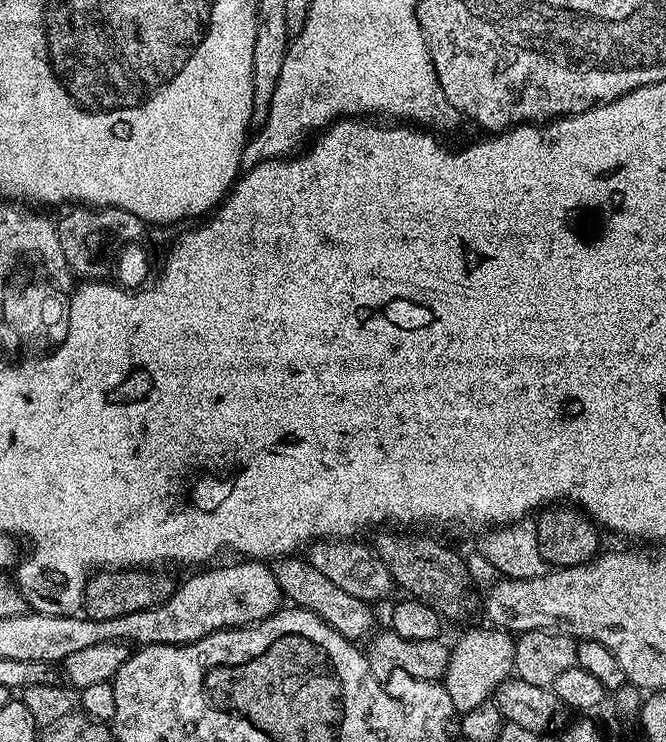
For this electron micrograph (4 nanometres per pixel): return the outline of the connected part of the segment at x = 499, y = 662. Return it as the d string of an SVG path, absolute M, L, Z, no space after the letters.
M494 626L483 627L464 633L449 651L447 670L442 677L442 683L450 694L453 709L459 715L487 703L495 695L496 688L515 671L515 637Z

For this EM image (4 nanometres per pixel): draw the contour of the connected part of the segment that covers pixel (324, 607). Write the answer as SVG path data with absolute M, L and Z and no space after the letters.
M298 556L281 557L272 569L281 595L285 599L290 598L289 601L293 605L322 617L332 629L338 630L348 640L359 641L358 638L364 635L367 637L373 631L374 618L370 612L371 605L339 589L321 571L315 570L307 559L301 557L298 559Z

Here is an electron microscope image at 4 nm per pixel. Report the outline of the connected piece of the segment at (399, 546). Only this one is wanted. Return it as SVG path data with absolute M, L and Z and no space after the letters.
M380 530L376 536L375 555L390 570L393 581L405 588L407 595L421 600L439 612L445 621L460 620L472 608L472 580L464 560L452 548L428 536L403 536L400 530Z

